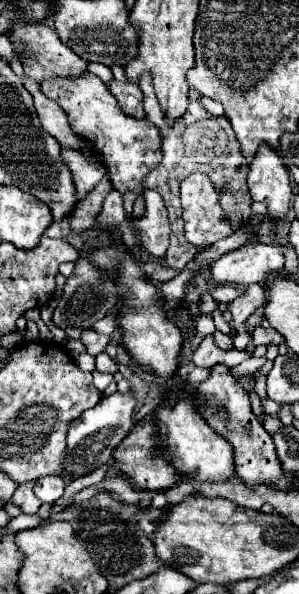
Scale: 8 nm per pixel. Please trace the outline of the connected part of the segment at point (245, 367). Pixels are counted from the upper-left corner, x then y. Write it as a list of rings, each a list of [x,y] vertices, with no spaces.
[[[265,356],[263,357],[251,357],[248,361],[245,360],[241,364],[235,367],[230,367],[231,374],[233,376],[237,376],[240,373],[254,373],[257,369],[259,369],[261,366],[263,366],[267,362],[267,359],[265,359]]]

